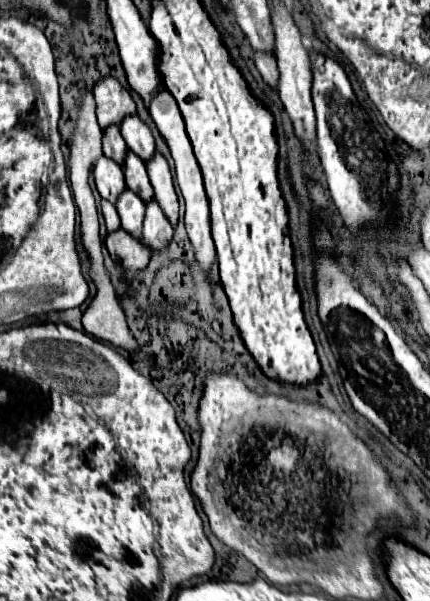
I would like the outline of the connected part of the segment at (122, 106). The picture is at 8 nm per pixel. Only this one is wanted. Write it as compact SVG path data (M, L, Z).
M113 76L99 80L99 84L93 90L93 96L97 104L97 120L103 132L111 124L119 126L123 118L135 114L135 102L131 94Z

